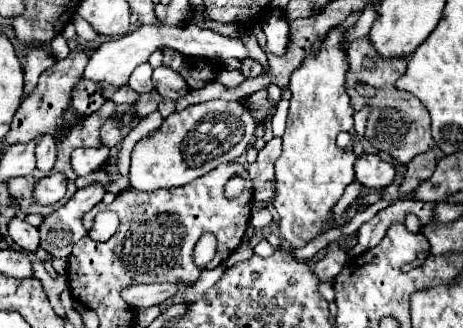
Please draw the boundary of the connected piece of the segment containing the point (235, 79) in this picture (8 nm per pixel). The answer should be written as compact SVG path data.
M228 69L228 71L220 71L216 79L226 87L234 87L234 85L240 85L246 77L238 69Z

